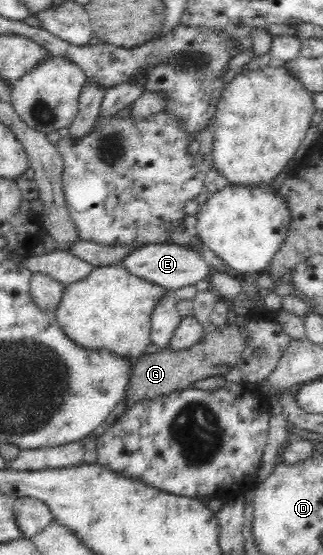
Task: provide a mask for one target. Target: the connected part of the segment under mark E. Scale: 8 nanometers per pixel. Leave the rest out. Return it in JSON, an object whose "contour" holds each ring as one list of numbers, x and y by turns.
{"contour":[[171,242,139,245,125,254,119,263,125,270,142,278,145,282,156,284,167,291,176,291,183,286,194,285,199,280,207,279,214,270,203,261,199,253]]}

